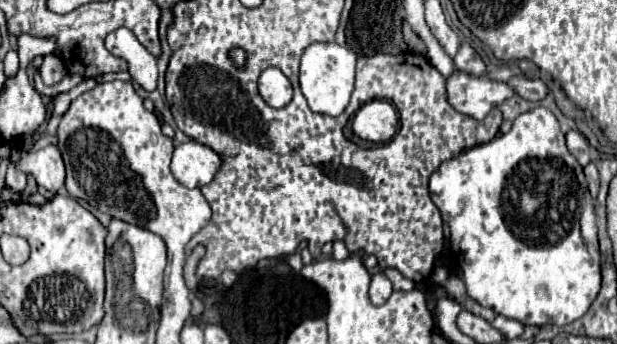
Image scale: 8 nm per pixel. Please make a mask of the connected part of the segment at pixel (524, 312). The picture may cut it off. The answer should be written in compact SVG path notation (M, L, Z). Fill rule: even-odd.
M536 107L532 111L526 111L526 113L518 115L514 119L514 125L512 125L512 129L508 133L498 135L492 141L482 143L478 147L472 147L472 149L460 153L458 157L442 163L430 177L430 197L432 197L434 205L440 209L442 219L446 219L446 223L448 223L450 228L450 247L456 253L456 257L458 257L458 263L460 263L460 269L462 269L462 277L464 277L464 283L466 283L466 291L482 307L490 307L496 313L500 313L504 317L510 317L510 319L518 319L518 321L522 321L526 325L544 325L544 323L566 325L566 323L576 321L578 317L582 317L588 311L588 307L592 305L592 301L596 299L596 295L600 291L600 251L598 251L598 247L586 247L586 243L584 243L584 239L580 235L580 215L582 215L584 207L588 207L592 203L592 197L588 193L588 185L586 185L586 179L584 179L580 163L574 157L570 157L570 153L566 149L564 133L560 131L556 117L546 107ZM550 169L554 171L552 179L548 183L540 183L538 181L538 173L540 171L546 173Z

